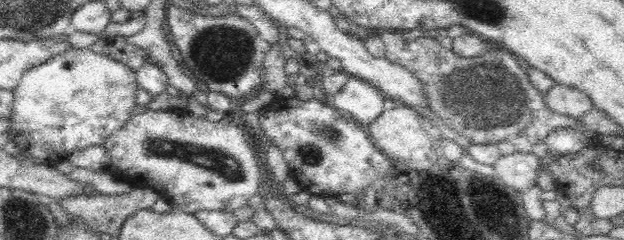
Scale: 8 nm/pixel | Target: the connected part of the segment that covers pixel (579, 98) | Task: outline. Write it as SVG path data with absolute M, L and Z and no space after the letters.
M559 83L546 91L544 98L551 111L576 120L594 108L592 101L582 91Z

